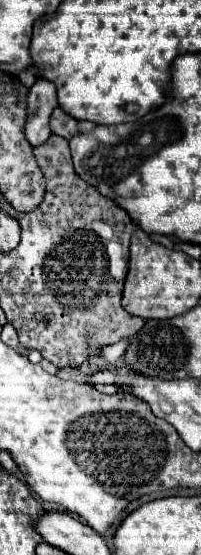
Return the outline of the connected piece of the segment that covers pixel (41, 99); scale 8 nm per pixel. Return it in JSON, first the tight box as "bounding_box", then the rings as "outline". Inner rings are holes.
{"bounding_box":[26,79,56,145],"outline":[[[38,79],[30,87],[28,95],[28,121],[26,121],[26,139],[30,145],[44,145],[50,131],[50,115],[56,107],[56,85],[48,79]]]}

